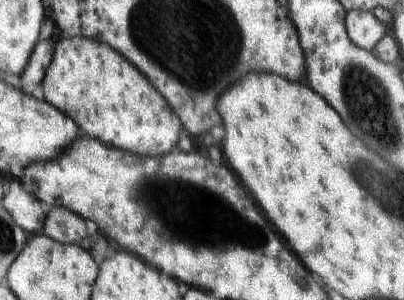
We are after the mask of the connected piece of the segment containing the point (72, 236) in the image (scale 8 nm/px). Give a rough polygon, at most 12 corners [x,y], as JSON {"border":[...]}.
{"border":[[63,205],[47,209],[43,234],[62,244],[86,238],[86,222]]}

